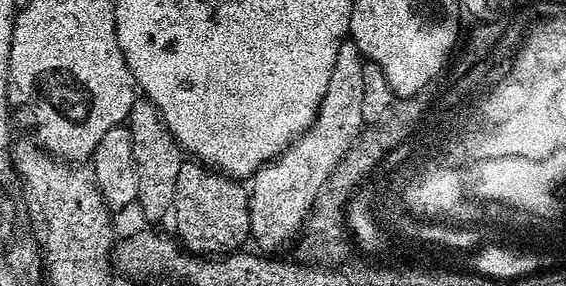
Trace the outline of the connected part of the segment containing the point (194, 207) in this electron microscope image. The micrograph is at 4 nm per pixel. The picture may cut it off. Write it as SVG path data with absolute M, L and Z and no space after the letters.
M184 160L180 166L170 204L170 221L177 243L197 256L222 256L236 249L236 224L230 208L232 182L227 175L215 174L203 163Z

